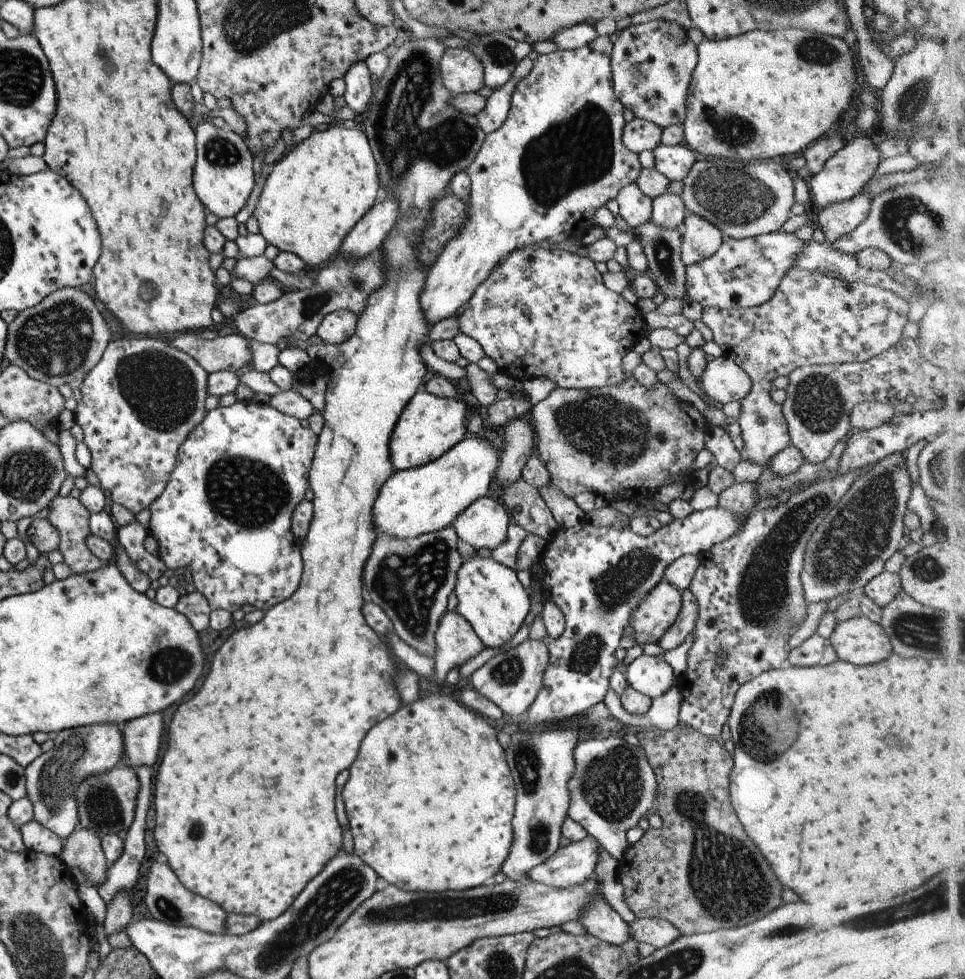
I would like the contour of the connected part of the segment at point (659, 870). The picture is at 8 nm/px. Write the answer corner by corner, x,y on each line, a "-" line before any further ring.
641,728
635,730
634,733
656,780
657,797
653,811
660,816
662,825
658,829
649,827
639,840
632,845
628,845
621,860
617,860
616,874
621,880
627,908
630,908
635,917
661,917
663,920
672,923
679,935
692,935
708,933
717,929
728,929
731,926
741,926
741,924
753,922
753,920
769,914
777,906
781,906
781,884
775,880
771,868
767,868
767,864
763,862
763,856
759,854
755,844
751,844
751,840
745,836
745,832
743,832
743,828
737,820
737,815
732,809
728,791
728,776
733,766
733,759
722,747
719,738
703,736
693,729
687,732
679,732
677,728
662,732
655,728

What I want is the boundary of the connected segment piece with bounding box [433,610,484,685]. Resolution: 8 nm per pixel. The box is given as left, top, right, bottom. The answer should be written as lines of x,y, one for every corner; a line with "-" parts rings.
445,611
438,620
434,634
436,653
434,660
434,681
445,684
445,674
457,664
479,653
484,646
477,638
472,626
457,611

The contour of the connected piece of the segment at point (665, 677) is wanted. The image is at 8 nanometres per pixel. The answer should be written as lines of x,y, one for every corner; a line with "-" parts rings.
637,656
630,664
621,667
621,672
627,685
650,699
661,696
676,684
669,664
655,656

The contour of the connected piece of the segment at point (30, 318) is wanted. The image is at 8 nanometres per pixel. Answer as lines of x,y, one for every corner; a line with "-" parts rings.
63,287
42,298
35,306
23,309
7,325
4,356
7,362
18,366
28,377
52,387
67,384
71,389
78,388
85,375
101,358
111,334
97,311
93,300
77,287

